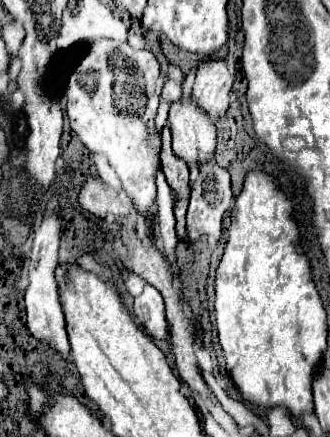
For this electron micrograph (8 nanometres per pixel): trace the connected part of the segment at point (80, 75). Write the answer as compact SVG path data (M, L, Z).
M95 39L67 81L67 117L71 129L91 153L107 157L125 193L149 221L155 209L155 173L159 167L161 135L155 131L159 107L159 63L149 49L133 51L127 41Z

